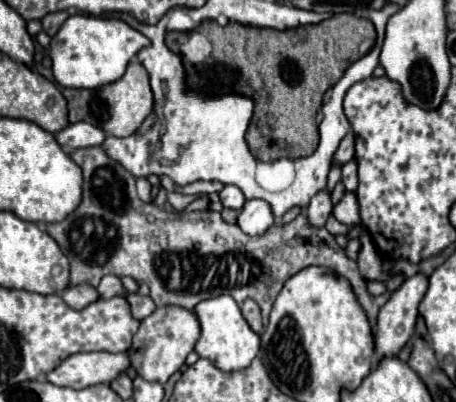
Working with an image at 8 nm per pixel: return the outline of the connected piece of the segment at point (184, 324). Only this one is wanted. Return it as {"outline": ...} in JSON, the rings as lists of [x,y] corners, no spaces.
{"outline":[[[162,306],[156,308],[148,318],[140,322],[138,332],[134,334],[130,354],[130,364],[144,380],[156,380],[164,384],[186,360],[186,356],[194,350],[194,344],[200,338],[200,322],[194,310],[182,306]]]}

